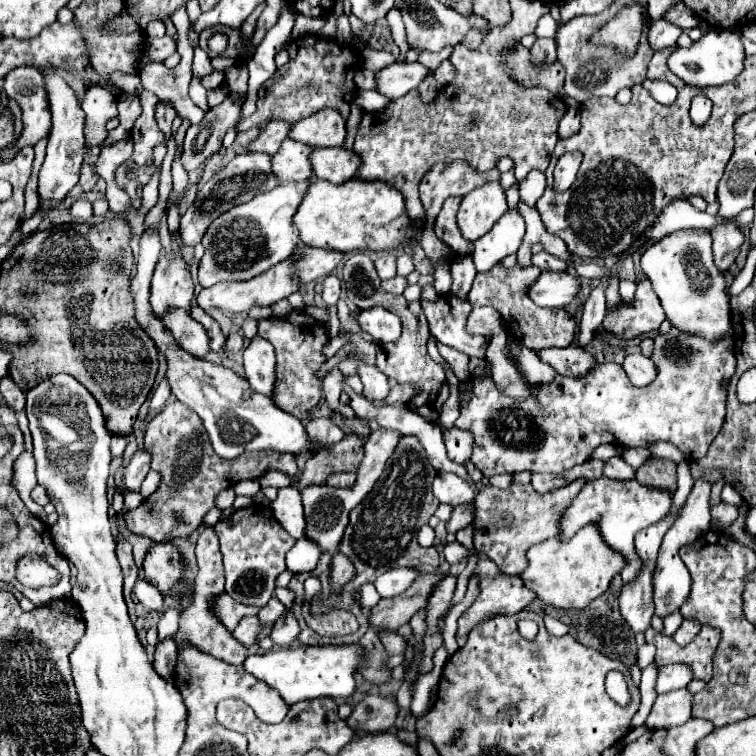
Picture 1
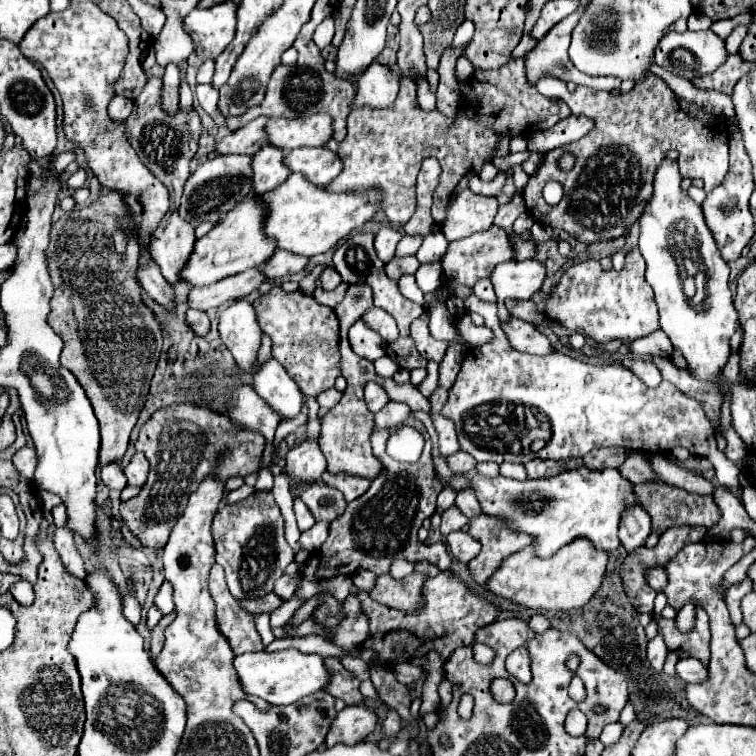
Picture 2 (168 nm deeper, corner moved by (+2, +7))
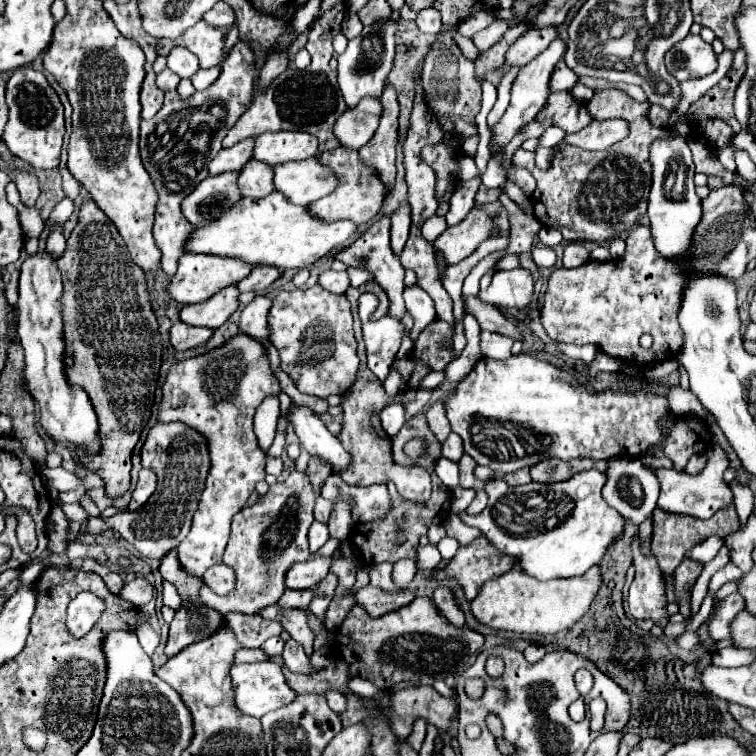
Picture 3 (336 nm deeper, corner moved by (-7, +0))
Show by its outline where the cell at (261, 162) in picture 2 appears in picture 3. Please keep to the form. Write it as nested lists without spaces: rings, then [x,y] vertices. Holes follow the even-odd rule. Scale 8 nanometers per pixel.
[[[249,160],[239,174],[239,190],[243,196],[263,198],[275,190],[273,184],[273,166],[263,164],[261,160]]]

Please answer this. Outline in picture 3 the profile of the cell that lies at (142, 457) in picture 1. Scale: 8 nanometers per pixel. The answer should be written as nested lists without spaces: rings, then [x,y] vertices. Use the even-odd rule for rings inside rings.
[[[141,470],[139,472],[139,480],[137,480],[137,486],[131,494],[131,502],[129,502],[129,510],[137,510],[139,506],[143,506],[147,502],[147,498],[155,492],[155,486],[157,486],[157,480],[155,480],[155,472],[151,470]]]

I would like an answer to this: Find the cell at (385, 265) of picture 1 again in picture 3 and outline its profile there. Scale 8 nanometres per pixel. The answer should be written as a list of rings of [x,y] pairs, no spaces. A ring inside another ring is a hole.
[[[405,204],[391,216],[391,250],[395,256],[399,256],[405,246],[405,240],[409,236],[409,226],[411,226],[411,208],[409,204]]]

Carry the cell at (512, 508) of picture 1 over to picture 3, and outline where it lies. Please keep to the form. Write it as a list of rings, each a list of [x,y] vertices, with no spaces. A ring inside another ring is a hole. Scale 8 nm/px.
[[[479,536],[477,540],[473,540],[473,544],[461,546],[451,564],[437,578],[443,580],[445,576],[455,576],[463,586],[465,596],[473,600],[487,580],[509,572],[515,564],[515,556],[499,552],[485,536]]]

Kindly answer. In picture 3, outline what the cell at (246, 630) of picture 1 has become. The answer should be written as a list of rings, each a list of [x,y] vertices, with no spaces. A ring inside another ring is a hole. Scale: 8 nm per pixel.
[[[273,636],[273,638],[269,638],[269,640],[265,640],[263,644],[261,644],[261,648],[271,656],[271,658],[277,658],[277,656],[281,656],[281,652],[283,652],[283,646],[285,646],[285,642],[281,640],[281,636]]]

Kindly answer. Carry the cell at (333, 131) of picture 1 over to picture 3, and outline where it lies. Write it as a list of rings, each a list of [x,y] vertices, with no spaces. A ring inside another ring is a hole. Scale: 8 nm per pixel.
[[[265,132],[255,140],[253,158],[277,166],[289,160],[311,158],[317,154],[317,146],[317,138],[307,132]]]

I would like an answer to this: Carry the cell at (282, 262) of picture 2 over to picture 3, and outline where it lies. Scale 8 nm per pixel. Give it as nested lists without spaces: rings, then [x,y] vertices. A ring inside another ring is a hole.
[[[259,264],[259,266],[255,266],[255,268],[251,270],[251,274],[249,274],[243,282],[239,282],[237,286],[239,286],[241,292],[255,292],[255,294],[259,294],[259,292],[267,290],[267,288],[269,288],[275,280],[279,280],[281,276],[283,276],[283,270],[279,270],[279,268],[275,268],[275,266]]]

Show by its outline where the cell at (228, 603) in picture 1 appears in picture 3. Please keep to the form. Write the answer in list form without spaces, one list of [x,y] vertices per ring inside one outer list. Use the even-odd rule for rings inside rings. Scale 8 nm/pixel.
[[[285,590],[285,594],[279,598],[281,608],[307,608],[313,598],[313,590],[303,590],[303,592],[293,592]]]

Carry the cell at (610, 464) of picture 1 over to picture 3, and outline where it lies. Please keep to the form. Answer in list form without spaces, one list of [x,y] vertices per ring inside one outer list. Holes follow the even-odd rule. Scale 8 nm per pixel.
[[[715,444],[711,448],[711,454],[707,456],[707,466],[691,476],[687,472],[677,472],[677,470],[665,470],[665,468],[651,468],[649,470],[657,476],[661,492],[659,492],[659,508],[665,512],[675,512],[675,514],[687,514],[687,516],[695,516],[695,518],[711,518],[717,510],[733,506],[733,492],[731,486],[723,480],[723,472],[729,468],[729,458],[725,454],[725,450]]]

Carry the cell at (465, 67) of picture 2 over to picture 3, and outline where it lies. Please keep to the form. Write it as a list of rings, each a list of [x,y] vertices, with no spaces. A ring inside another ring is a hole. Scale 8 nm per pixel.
[[[455,30],[455,40],[459,42],[459,48],[461,48],[461,52],[463,52],[463,56],[467,58],[467,60],[475,60],[477,58],[477,54],[479,54],[479,50],[475,48],[475,44],[469,40],[469,38],[463,38],[457,30]]]

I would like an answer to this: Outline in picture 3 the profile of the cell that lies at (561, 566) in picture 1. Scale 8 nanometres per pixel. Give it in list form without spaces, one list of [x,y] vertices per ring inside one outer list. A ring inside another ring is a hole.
[[[593,566],[583,576],[577,578],[555,578],[555,580],[535,580],[523,572],[523,568],[511,568],[507,574],[483,584],[481,594],[471,602],[473,614],[487,626],[511,632],[527,634],[557,634],[573,626],[579,618],[589,612],[601,586],[601,566]]]

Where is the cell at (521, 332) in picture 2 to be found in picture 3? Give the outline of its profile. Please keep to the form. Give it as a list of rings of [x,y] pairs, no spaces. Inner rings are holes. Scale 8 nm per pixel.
[[[467,296],[465,298],[465,308],[467,308],[469,314],[473,314],[477,318],[481,330],[497,332],[501,336],[509,336],[513,340],[521,340],[523,342],[523,334],[521,334],[519,326],[515,326],[509,318],[505,318],[503,312],[497,306],[483,304],[483,302],[479,302],[477,296]]]

